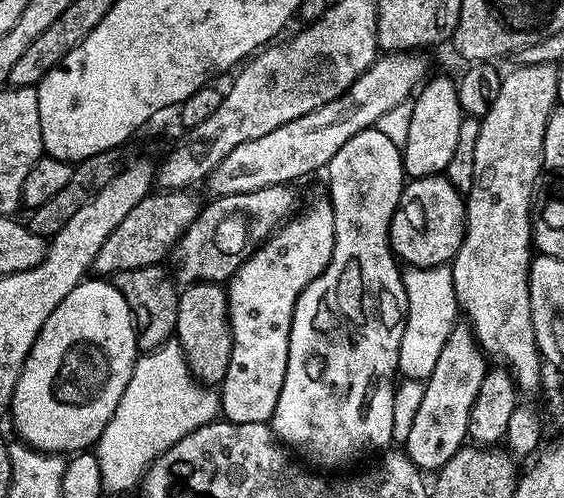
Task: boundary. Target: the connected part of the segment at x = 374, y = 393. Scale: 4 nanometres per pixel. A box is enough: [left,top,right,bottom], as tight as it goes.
[271,127,408,471]

